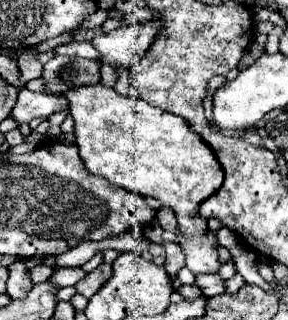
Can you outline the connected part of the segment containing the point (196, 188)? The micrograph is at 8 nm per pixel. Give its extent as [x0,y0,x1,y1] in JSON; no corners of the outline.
[63,84,223,238]

